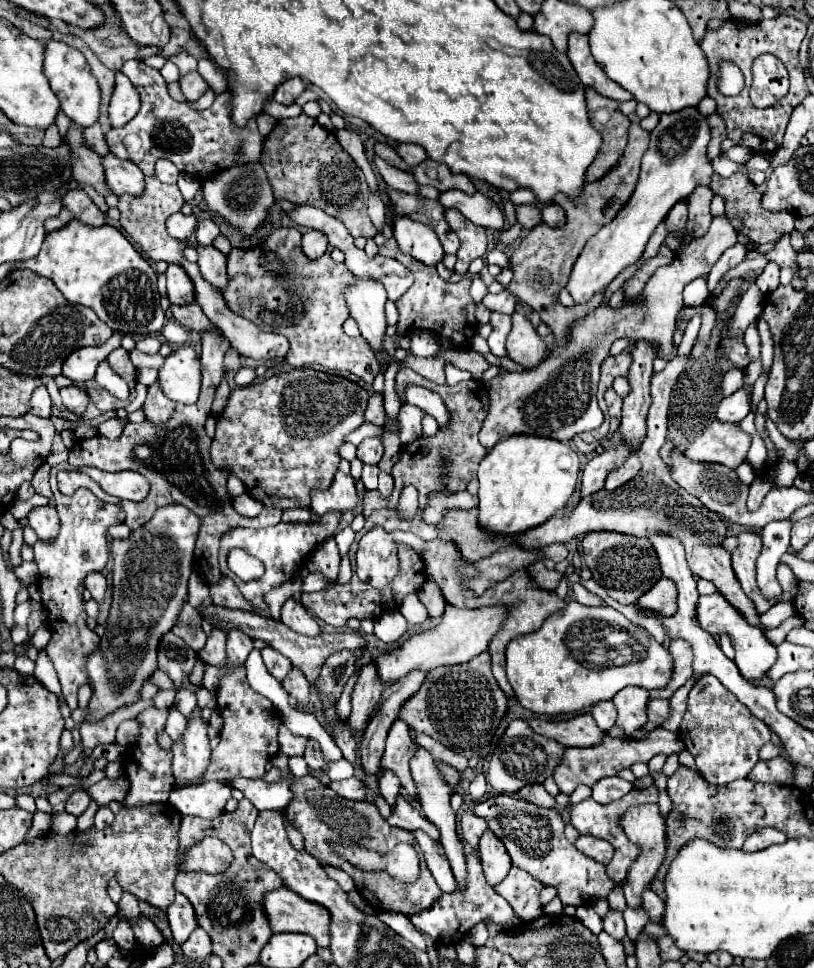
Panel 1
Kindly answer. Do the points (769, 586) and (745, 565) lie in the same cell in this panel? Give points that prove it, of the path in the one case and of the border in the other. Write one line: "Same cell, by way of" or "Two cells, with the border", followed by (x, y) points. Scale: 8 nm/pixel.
Two cells, with the border (760, 533), (762, 537), (762, 551), (761, 554), (758, 556), (756, 562), (756, 582), (759, 591), (763, 594), (763, 597), (771, 602)

